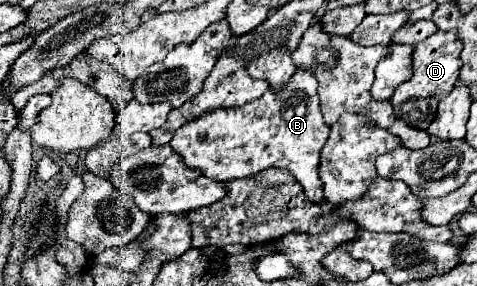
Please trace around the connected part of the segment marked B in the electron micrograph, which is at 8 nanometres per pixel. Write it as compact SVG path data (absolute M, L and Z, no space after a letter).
M296 68L294 78L282 90L268 88L258 100L240 108L214 108L186 122L176 130L170 146L184 158L186 166L194 166L204 176L222 182L254 176L268 166L290 170L302 184L306 196L330 216L332 206L322 198L318 176L318 158L328 138L328 126L320 112L316 88L314 74L306 68Z

